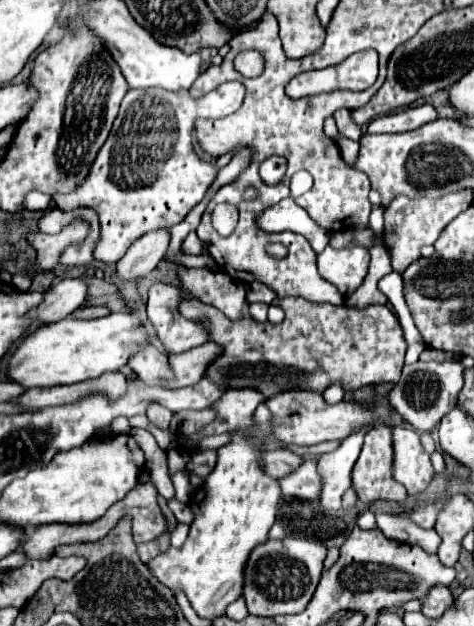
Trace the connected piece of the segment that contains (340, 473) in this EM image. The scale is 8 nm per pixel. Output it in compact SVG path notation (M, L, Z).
M372 428L361 429L357 435L351 435L349 439L345 439L335 451L323 453L319 457L317 469L321 471L321 475L325 479L321 503L327 511L341 509L343 493L352 486L351 471L353 471L353 465L359 457L359 451L361 451L361 445L363 445L363 435Z

